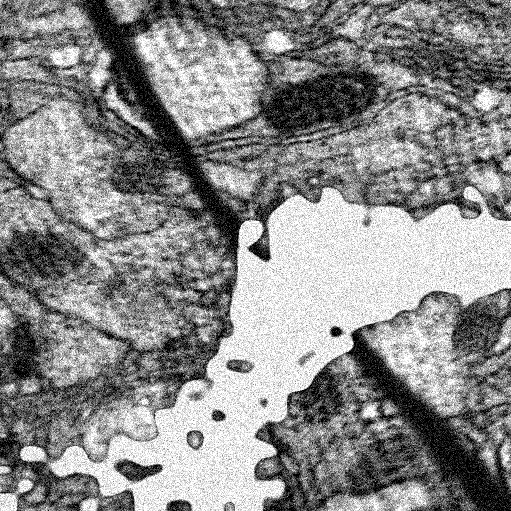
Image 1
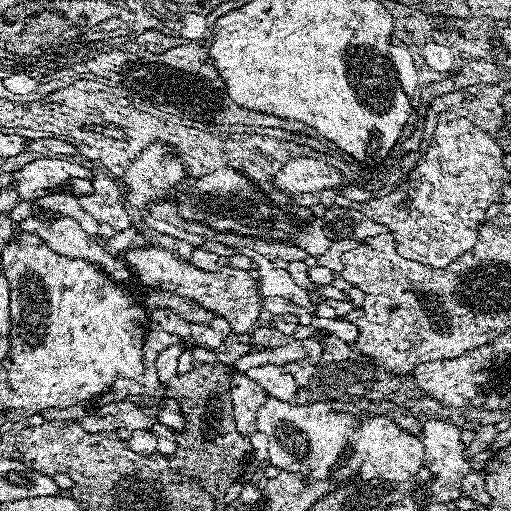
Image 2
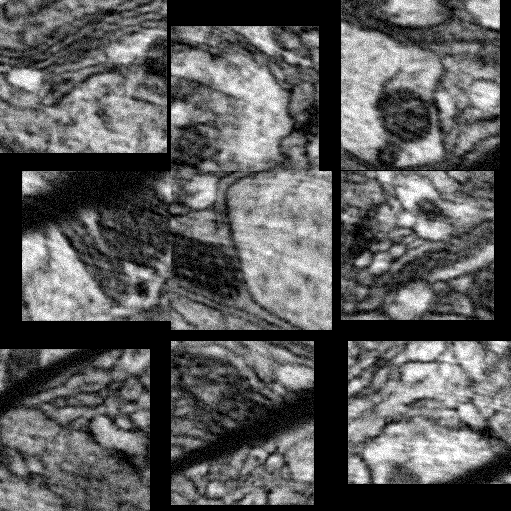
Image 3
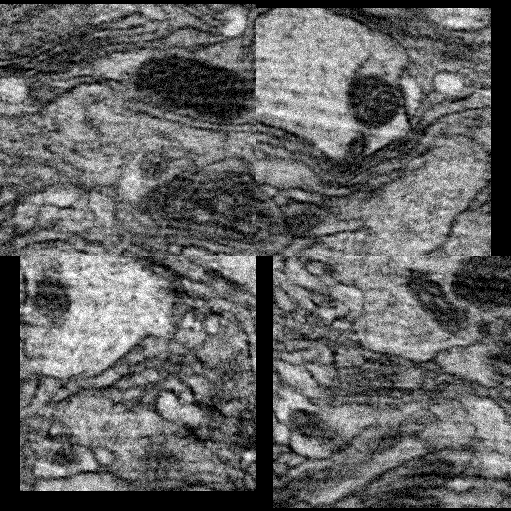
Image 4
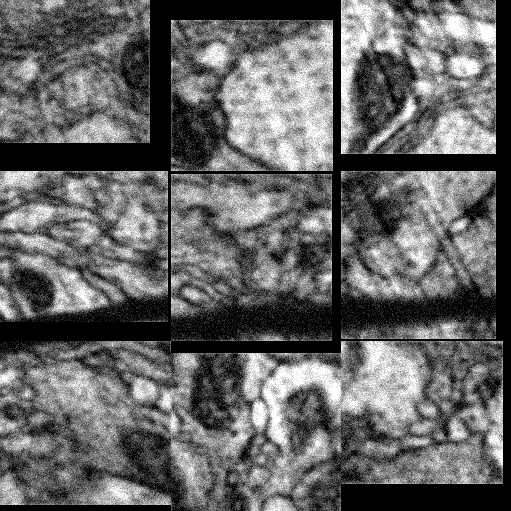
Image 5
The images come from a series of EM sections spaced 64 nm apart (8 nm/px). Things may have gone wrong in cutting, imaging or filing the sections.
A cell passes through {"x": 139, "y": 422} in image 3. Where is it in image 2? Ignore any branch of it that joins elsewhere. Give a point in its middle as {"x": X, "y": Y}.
{"x": 168, "y": 417}

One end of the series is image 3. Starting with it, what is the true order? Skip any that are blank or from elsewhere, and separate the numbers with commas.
3, 4, 2, 1, 5

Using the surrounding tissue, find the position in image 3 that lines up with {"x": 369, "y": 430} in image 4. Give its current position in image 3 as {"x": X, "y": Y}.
{"x": 487, "y": 222}

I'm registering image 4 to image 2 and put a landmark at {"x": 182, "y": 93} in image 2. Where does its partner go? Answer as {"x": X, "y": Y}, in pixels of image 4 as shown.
{"x": 208, "y": 93}

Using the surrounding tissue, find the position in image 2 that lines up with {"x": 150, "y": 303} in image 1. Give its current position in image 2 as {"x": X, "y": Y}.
{"x": 403, "y": 324}

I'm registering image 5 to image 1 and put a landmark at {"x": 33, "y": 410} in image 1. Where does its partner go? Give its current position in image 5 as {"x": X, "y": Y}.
{"x": 470, "y": 355}

